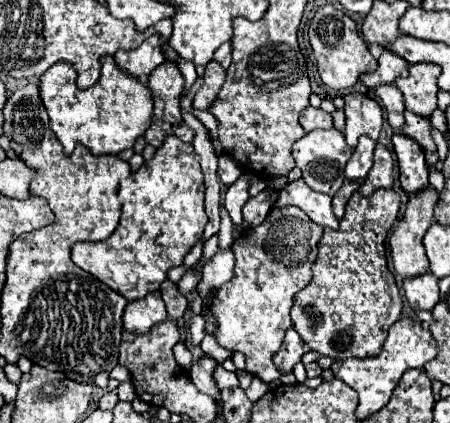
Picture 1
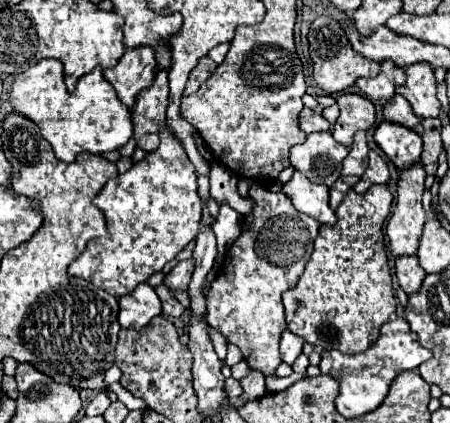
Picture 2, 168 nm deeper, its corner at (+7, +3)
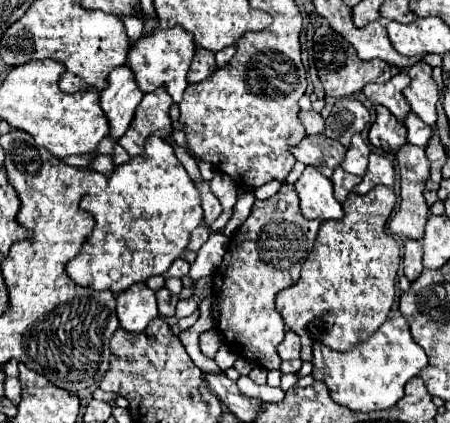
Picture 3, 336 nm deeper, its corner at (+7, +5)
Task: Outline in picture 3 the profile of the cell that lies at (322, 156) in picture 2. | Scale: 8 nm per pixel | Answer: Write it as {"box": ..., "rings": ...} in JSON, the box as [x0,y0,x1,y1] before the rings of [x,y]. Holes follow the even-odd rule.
{"box":[291,135,347,177],"rings":[[[307,135],[297,147],[291,149],[291,153],[303,165],[317,167],[325,177],[331,177],[333,171],[345,159],[347,149],[341,143],[327,139],[325,135],[313,135],[313,137]]]}

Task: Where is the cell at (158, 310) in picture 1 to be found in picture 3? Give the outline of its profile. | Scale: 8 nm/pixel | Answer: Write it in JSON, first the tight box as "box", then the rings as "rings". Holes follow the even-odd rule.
{"box":[117,283,159,333],"rings":[[[133,283],[129,289],[117,295],[117,315],[123,329],[139,333],[159,317],[155,293],[145,283]]]}

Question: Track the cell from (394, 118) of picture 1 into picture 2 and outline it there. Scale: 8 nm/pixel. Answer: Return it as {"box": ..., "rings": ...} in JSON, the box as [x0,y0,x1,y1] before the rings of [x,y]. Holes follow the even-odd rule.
{"box":[385,95,423,133],"rings":[[[395,95],[393,101],[385,103],[385,119],[387,121],[393,121],[393,123],[399,123],[399,125],[405,125],[413,131],[419,129],[419,133],[423,133],[423,127],[421,127],[421,119],[413,113],[409,101],[405,101],[405,97],[401,95]]]}

